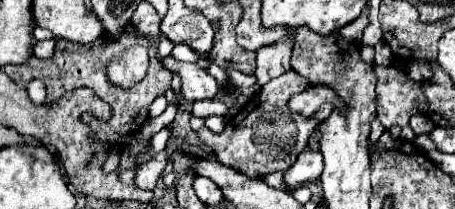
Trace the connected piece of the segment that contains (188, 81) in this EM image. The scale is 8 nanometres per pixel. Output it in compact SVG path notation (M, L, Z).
M166 56L162 64L170 72L178 72L182 78L182 90L180 96L188 102L194 100L212 100L218 94L218 84L216 80L202 70L198 64L188 64L188 62L178 62L172 56Z

